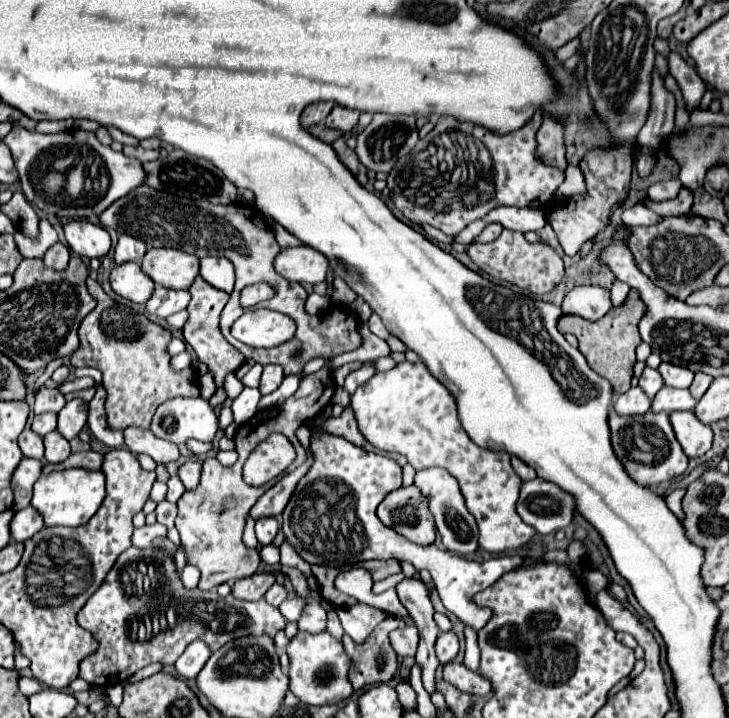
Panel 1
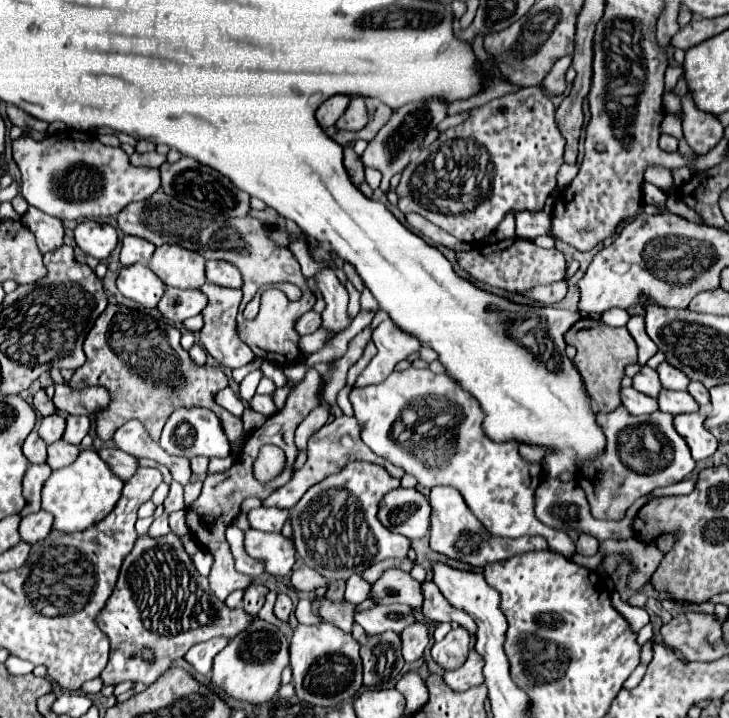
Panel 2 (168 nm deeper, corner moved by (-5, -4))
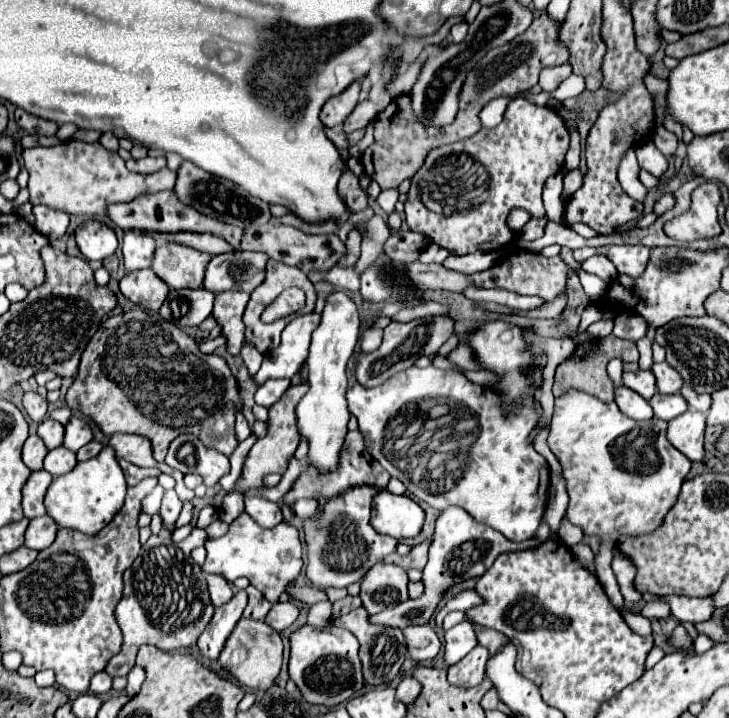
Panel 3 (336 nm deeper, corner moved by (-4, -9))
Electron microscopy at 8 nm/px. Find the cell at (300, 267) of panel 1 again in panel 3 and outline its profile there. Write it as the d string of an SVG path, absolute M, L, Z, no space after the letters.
M343 291L331 293L327 297L321 323L313 331L313 339L311 339L311 349L309 349L309 359L307 359L309 391L295 409L299 435L309 445L307 463L313 465L319 473L329 473L337 469L339 453L347 435L347 423L351 415L345 401L345 391L347 391L345 369L357 345L359 327L361 327L361 321L359 321L359 313L353 299Z

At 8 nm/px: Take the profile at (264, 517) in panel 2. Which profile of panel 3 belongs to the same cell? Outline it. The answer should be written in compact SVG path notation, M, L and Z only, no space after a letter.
M261 495L245 497L245 511L251 515L251 519L255 523L259 523L265 529L275 527L277 523L283 521L279 505L273 503L273 501L269 501L269 499L265 499L265 497L261 497Z

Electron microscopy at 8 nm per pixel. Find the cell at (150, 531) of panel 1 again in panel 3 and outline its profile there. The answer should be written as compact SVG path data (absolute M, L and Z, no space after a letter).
M165 491L163 505L161 505L161 511L159 511L161 517L163 517L163 525L165 527L171 527L177 521L177 517L181 513L181 507L183 507L183 503L177 497L177 493L175 491Z

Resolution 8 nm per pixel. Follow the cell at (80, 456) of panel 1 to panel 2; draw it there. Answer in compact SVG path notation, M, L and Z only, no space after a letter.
M104 448L98 452L102 460L106 460L106 464L110 466L110 470L120 478L120 480L128 480L132 478L132 474L136 472L138 464L136 458L118 450L118 448Z

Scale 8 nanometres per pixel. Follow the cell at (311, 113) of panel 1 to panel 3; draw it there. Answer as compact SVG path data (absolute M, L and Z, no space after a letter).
M351 83L345 89L345 93L327 99L321 111L321 121L325 127L337 127L345 121L345 117L349 117L349 113L355 109L359 101L359 89L359 83Z

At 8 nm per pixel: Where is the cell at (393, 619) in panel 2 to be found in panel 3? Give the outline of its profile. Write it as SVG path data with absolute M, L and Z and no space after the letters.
M449 507L443 511L443 515L437 519L437 525L435 525L433 543L429 547L429 561L423 569L423 579L421 579L425 585L423 595L417 599L407 599L405 603L399 603L393 609L389 607L389 609L381 611L379 615L373 615L371 621L389 625L389 627L399 627L399 629L403 629L405 625L425 625L431 621L443 595L453 585L457 585L465 579L471 579L471 577L481 577L493 565L497 555L501 555L503 551L517 551L517 549L527 549L527 547L537 547L537 545L539 545L539 541L535 541L535 539L527 539L523 543L513 543L513 541L505 539L501 533L497 533L495 529L489 529L487 525L477 523L461 507Z

